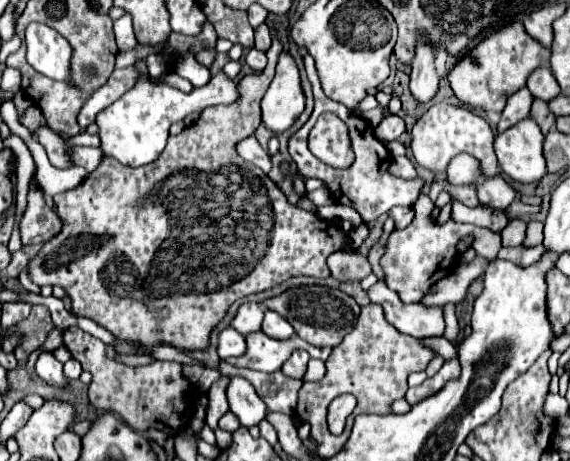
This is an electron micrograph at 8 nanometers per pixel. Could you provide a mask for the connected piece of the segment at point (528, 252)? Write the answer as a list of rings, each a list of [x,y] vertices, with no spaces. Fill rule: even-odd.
[[[523,245],[514,248],[500,249],[498,253],[498,259],[508,259],[516,265],[530,265],[530,263],[538,263],[538,259],[542,259],[542,255],[545,252],[544,245],[539,245],[531,248],[526,248]]]

